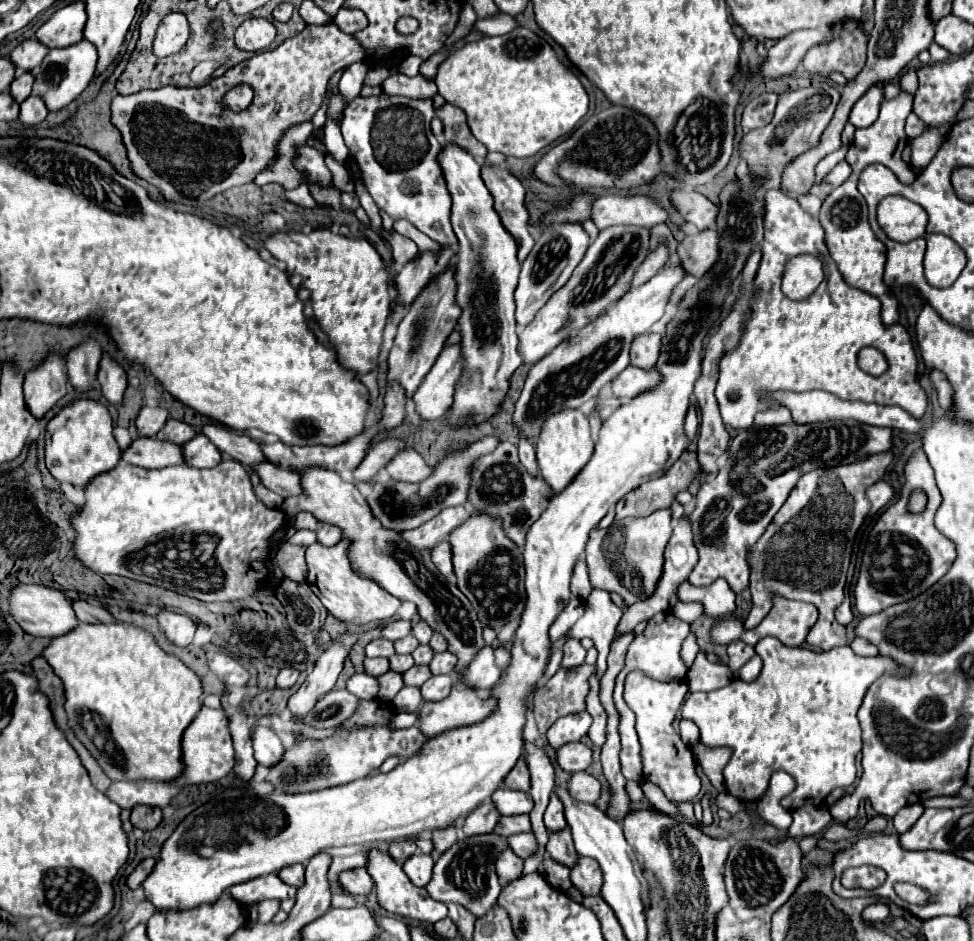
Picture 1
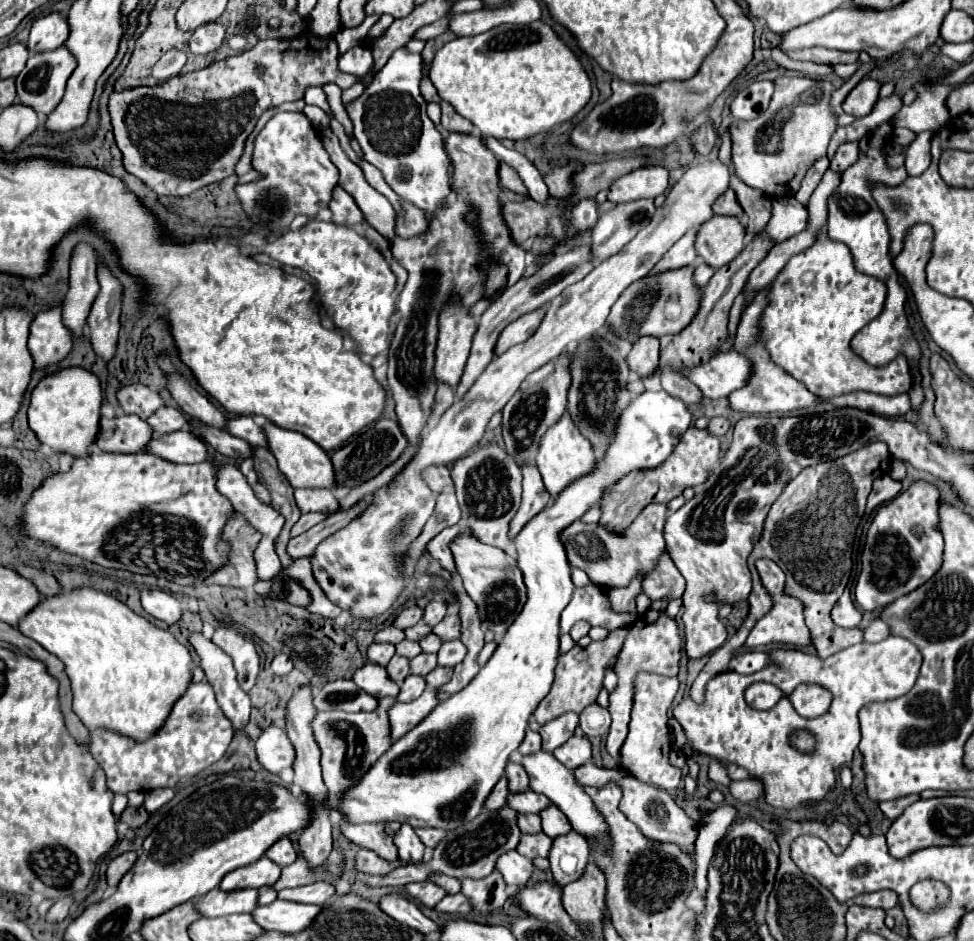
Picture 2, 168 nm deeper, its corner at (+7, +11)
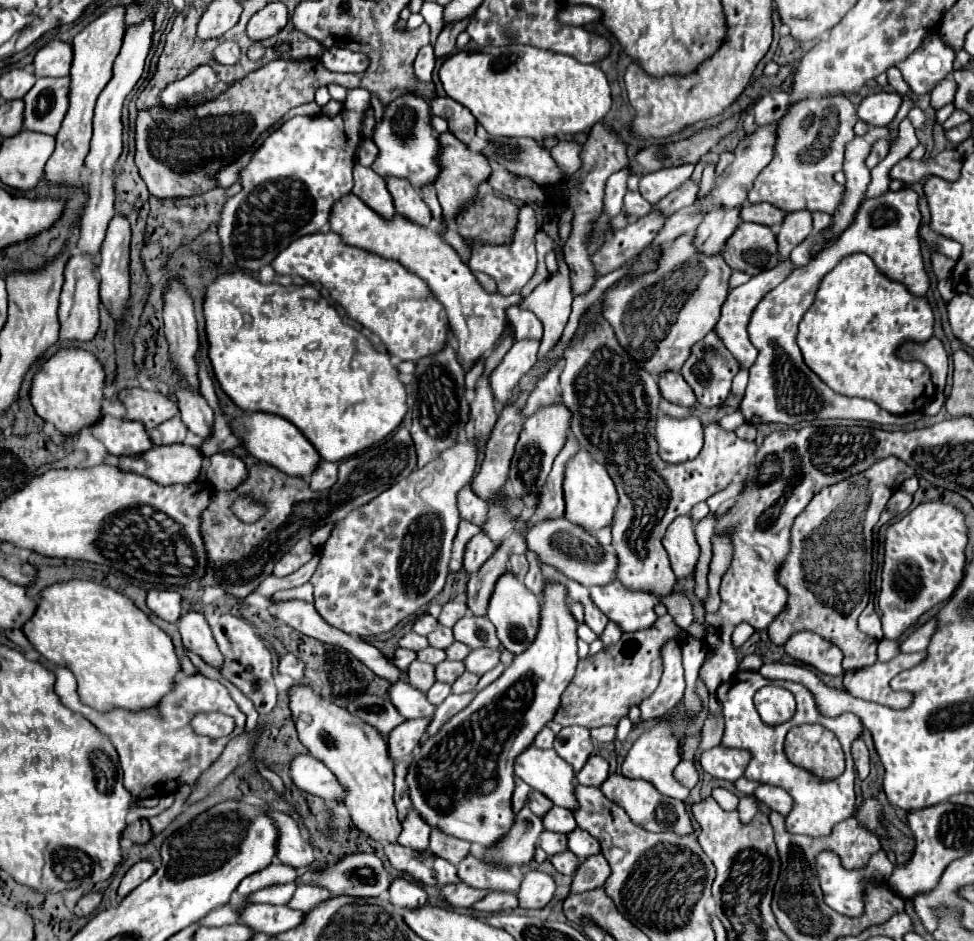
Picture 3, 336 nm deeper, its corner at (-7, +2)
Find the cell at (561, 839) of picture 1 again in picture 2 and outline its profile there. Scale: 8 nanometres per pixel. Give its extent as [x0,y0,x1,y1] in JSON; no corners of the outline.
[548,831,588,887]

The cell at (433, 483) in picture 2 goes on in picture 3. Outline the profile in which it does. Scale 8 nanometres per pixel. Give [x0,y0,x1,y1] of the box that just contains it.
[458,486,488,526]

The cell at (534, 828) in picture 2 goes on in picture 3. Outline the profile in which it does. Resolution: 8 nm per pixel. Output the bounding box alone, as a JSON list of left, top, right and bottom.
[540,830,568,856]

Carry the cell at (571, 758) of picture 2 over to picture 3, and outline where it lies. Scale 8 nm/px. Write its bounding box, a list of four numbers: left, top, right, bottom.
[576,754,608,786]

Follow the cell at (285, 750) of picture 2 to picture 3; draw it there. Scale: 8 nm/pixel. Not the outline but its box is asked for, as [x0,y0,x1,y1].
[288,754,344,802]

